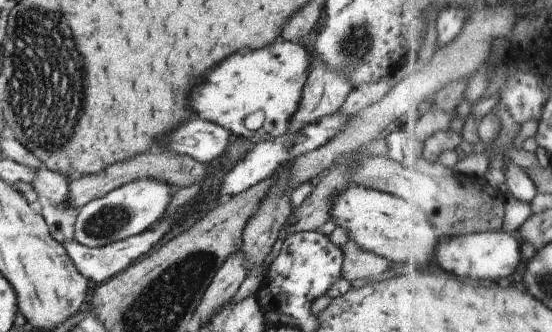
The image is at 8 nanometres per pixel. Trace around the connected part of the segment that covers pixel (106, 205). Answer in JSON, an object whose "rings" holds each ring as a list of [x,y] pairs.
{"rings":[[[142,178],[113,189],[104,197],[93,199],[79,209],[75,240],[88,247],[105,246],[146,231],[166,213],[177,188],[160,178]]]}

